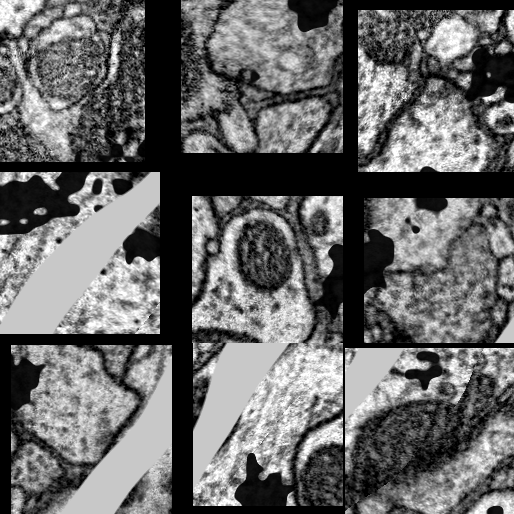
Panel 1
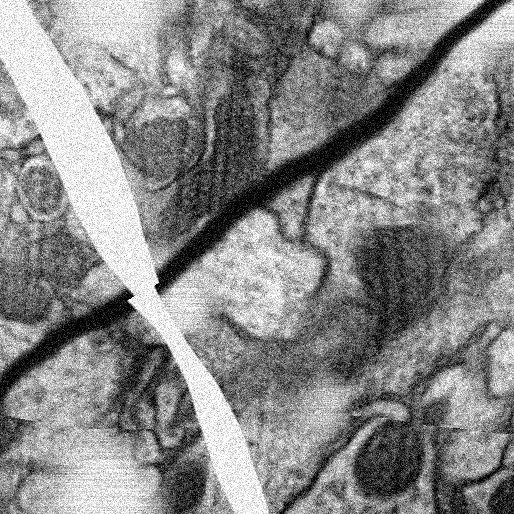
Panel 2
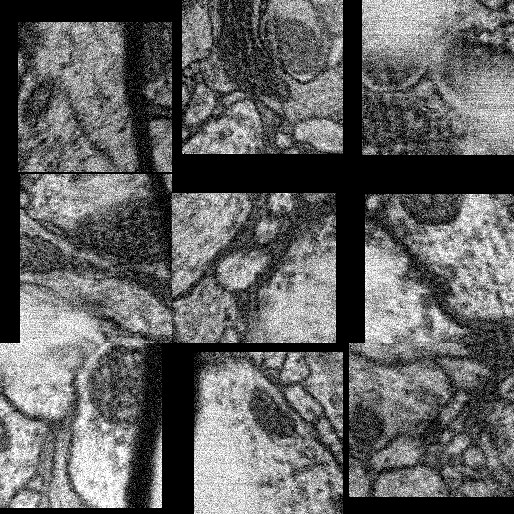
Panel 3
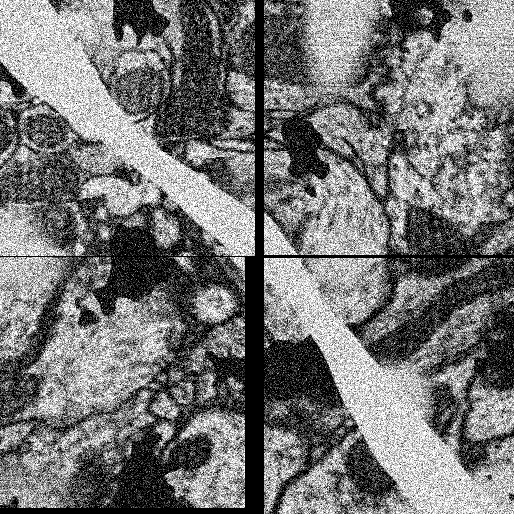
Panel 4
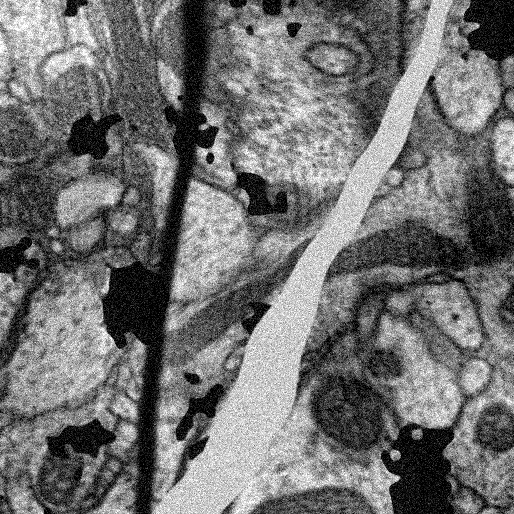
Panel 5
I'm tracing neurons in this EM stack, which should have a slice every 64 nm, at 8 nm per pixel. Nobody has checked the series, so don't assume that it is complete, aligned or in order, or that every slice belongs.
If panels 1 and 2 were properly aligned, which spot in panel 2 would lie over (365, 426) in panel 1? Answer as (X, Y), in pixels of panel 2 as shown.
(366, 265)

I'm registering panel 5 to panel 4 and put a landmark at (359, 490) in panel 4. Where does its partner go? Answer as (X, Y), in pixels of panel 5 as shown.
(342, 446)

